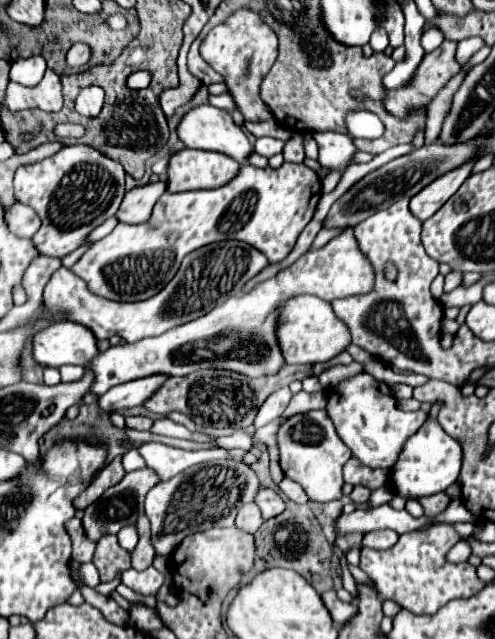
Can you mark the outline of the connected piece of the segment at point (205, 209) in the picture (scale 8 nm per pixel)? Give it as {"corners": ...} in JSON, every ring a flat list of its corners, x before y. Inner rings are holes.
{"corners":[[284,162,280,168,270,168,270,166,266,166,266,168,256,168,256,166,250,166,250,164,242,164,240,170,238,170,238,174,236,174,236,178,230,180,228,184,220,186,220,188,194,190,194,192,178,192,178,194,166,192,164,198,160,198,160,200,156,202,150,220,146,220,146,222,142,222,142,224,118,224,106,238,102,238,102,240,98,240,96,244,92,244,92,246,82,254,82,258,80,258,70,270,72,270,76,276,82,276,82,280,90,286,90,292,94,292,96,296,102,296,102,298,108,298,108,300,118,300,118,302,138,302,138,300,146,300,146,298,150,298,150,296,156,296,156,294,174,278,174,274,178,272,180,262,182,262,182,258,184,258,186,254,190,254,190,252,196,250,196,248,202,248,202,246,206,246,206,244,212,244,212,242,220,242,220,240,242,240,242,242,246,242,246,244,258,248,258,250,268,258,268,262,274,264,274,262,284,260,284,258,290,254,290,250,292,250,294,244,296,244,298,234,300,234,300,232,304,230,304,226,310,222,310,218,312,218,312,214,314,214,314,210,316,210,316,206,318,206,318,200,320,200,320,178,316,176,314,170,310,170,310,168,304,166,304,164,290,164,290,162]]}

